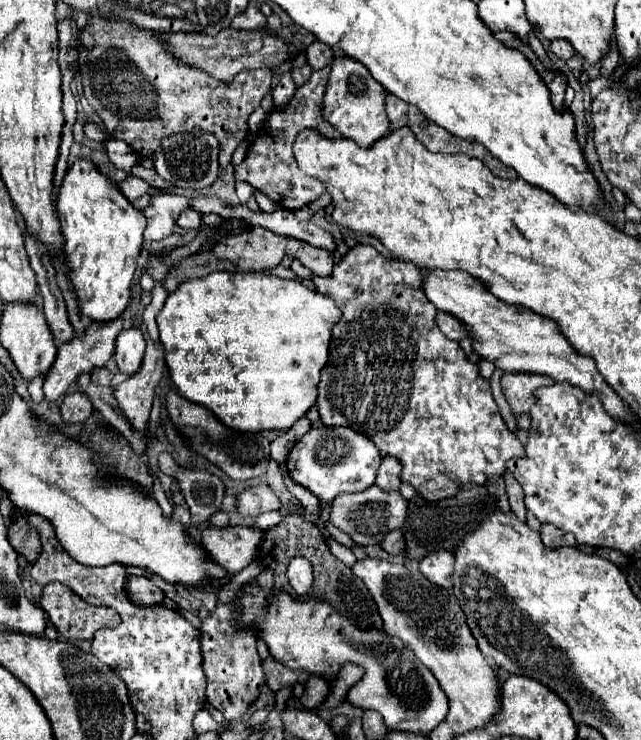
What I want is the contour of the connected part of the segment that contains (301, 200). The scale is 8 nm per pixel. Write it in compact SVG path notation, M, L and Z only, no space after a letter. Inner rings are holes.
M331 67L313 71L309 81L295 91L295 97L287 103L287 107L275 107L265 121L265 131L259 129L241 165L233 167L235 181L247 181L249 185L265 193L271 201L275 201L279 207L285 207L291 211L307 207L309 203L313 203L325 193L323 181L319 181L317 177L309 177L299 169L293 157L293 141L303 129L313 129L327 139L339 139L337 129L333 129L331 125L325 125L325 121L321 121L321 111L319 111L321 97L325 95L325 87L327 87L329 71Z

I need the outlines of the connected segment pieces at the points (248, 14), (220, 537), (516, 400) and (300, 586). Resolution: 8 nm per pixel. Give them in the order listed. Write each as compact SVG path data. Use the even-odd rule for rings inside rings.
M251 1L245 9L245 13L237 15L231 23L233 29L257 29L257 31L263 31L267 25L267 19L265 15L259 11L259 3L257 1Z
M227 525L227 527L205 527L201 533L201 545L209 557L227 569L229 575L235 575L247 567L261 545L263 529L245 527L245 525Z
M505 373L501 377L501 387L513 413L527 413L533 405L533 391L551 383L551 379L535 373Z
M295 557L291 559L289 563L289 569L287 569L287 577L291 581L291 587L299 593L299 595L305 595L309 589L311 589L311 583L313 583L313 567L307 559L303 557Z

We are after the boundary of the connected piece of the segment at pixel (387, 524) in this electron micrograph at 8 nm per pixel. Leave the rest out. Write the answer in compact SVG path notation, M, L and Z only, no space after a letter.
M369 487L361 493L341 493L331 503L331 521L335 527L339 527L343 533L347 533L357 545L379 545L383 537L399 529L407 515L407 501L401 497L399 491L383 491L379 487Z

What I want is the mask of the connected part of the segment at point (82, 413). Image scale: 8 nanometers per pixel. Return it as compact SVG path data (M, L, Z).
M73 391L73 393L67 393L63 403L61 403L61 415L63 415L63 421L65 423L79 423L79 421L85 421L91 413L93 413L93 403L89 401L89 397L81 391Z

